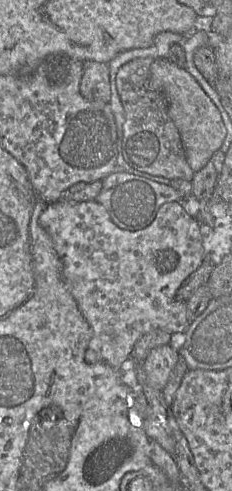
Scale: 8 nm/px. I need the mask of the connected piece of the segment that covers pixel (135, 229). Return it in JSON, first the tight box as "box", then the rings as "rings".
{"box":[39,200,204,369],"rings":[[[59,200],[46,204],[39,216],[39,223],[52,238],[55,249],[63,264],[63,279],[90,327],[91,339],[85,353],[87,362],[104,362],[114,369],[121,369],[130,361],[130,354],[133,351],[134,345],[142,335],[156,329],[166,331],[169,334],[186,331],[189,325],[186,302],[176,300],[175,294],[184,280],[201,265],[204,259],[204,248],[202,245],[200,224],[186,211],[183,201],[165,202],[160,206],[156,215],[139,215],[133,217],[129,213],[125,213],[121,214],[121,217],[112,217],[105,207],[97,200],[81,202]]]}

